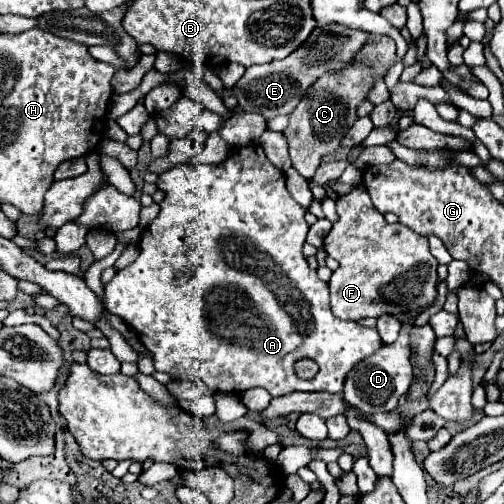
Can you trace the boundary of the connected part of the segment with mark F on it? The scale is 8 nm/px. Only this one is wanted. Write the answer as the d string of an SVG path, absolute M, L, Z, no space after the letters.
M363 186L341 196L337 200L339 220L333 224L331 232L325 238L327 256L339 262L339 268L329 280L331 290L331 312L341 320L361 320L361 318L379 318L383 314L403 314L415 310L417 306L433 304L437 298L437 260L429 252L427 238L415 234L407 226L387 224L383 214L373 206L367 190Z

